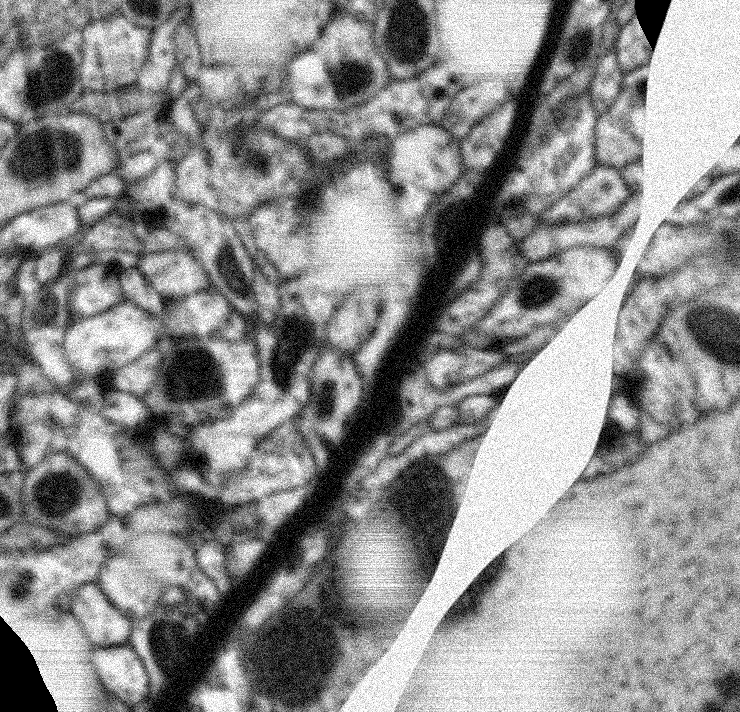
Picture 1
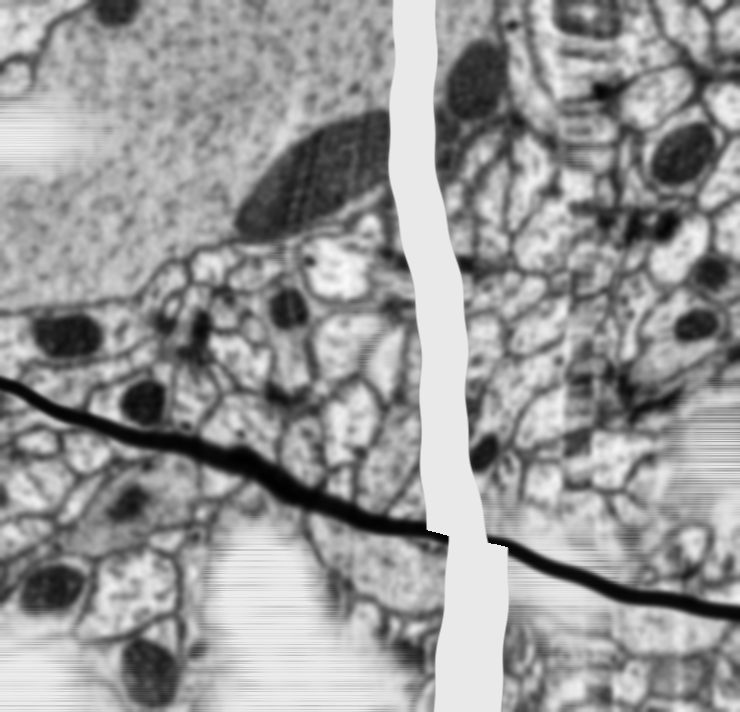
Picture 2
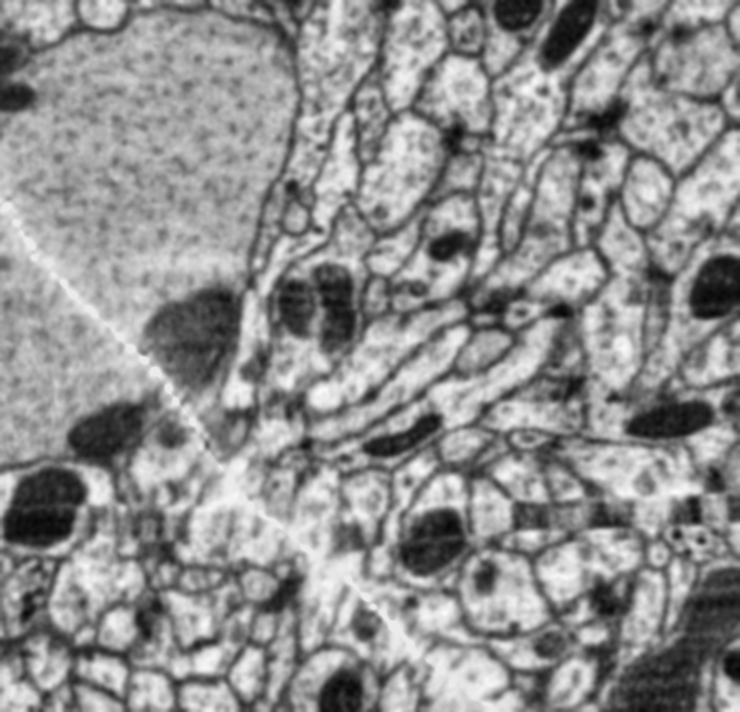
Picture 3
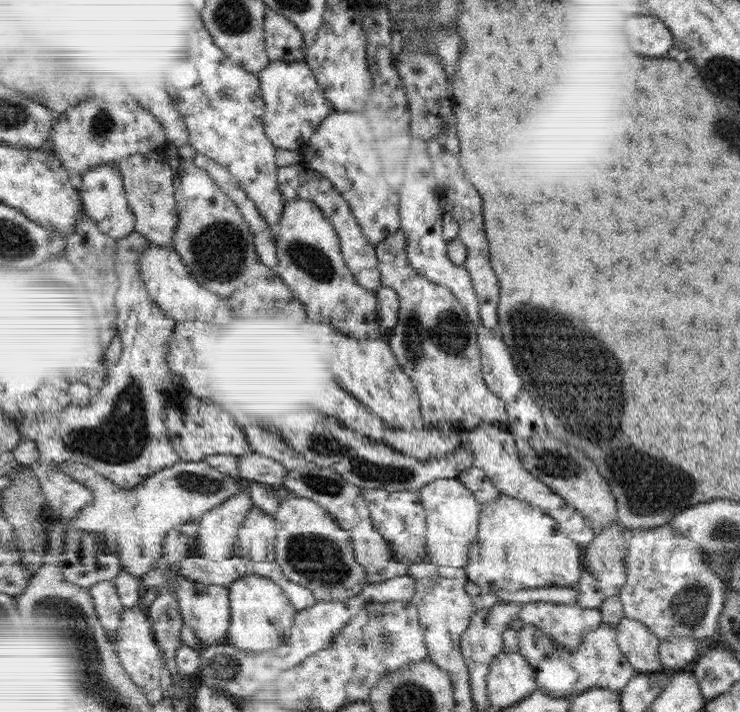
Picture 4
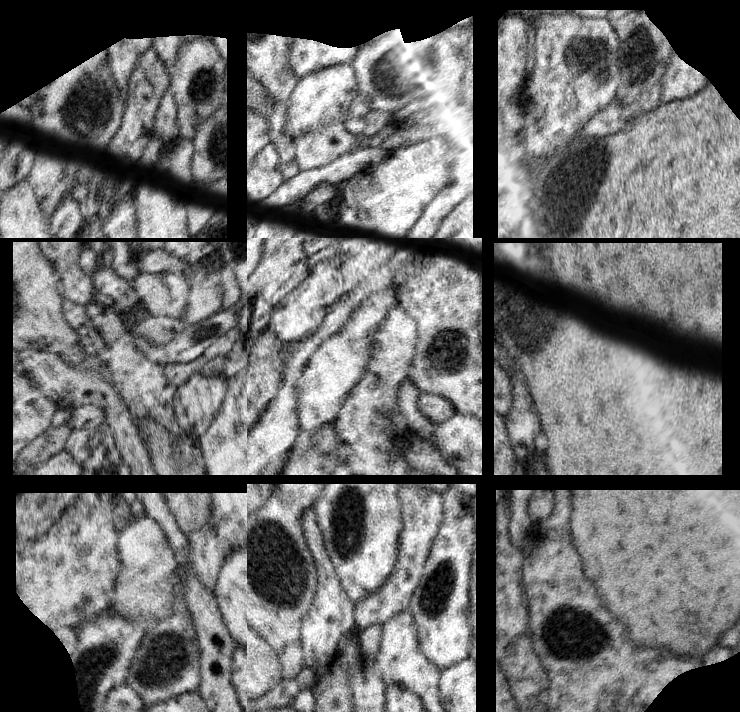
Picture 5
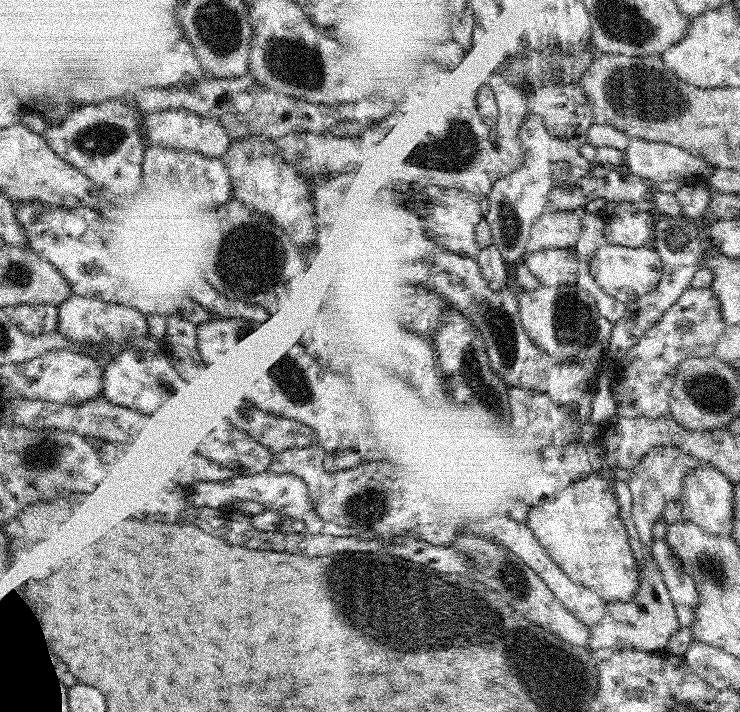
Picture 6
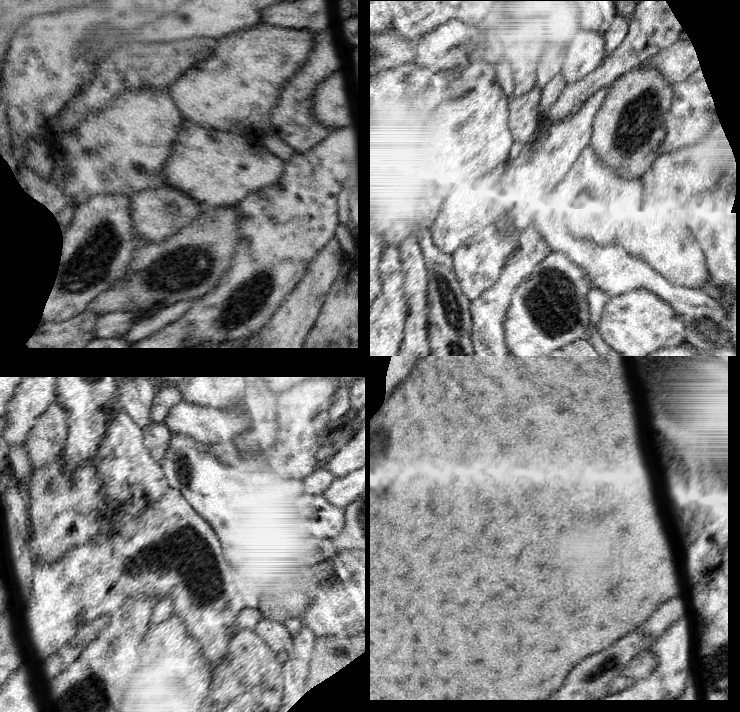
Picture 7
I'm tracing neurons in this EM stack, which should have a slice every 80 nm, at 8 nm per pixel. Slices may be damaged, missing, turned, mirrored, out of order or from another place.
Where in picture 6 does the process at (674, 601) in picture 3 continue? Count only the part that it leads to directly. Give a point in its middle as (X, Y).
(600, 136)

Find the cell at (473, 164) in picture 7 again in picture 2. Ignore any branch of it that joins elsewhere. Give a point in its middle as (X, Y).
(543, 243)

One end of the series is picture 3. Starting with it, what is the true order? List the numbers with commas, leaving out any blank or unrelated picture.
3, 7, 4, 6, 1, 5, 2

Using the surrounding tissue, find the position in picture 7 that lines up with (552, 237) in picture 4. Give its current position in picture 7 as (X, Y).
(578, 582)

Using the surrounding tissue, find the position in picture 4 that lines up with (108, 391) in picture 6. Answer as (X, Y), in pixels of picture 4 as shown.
(355, 114)

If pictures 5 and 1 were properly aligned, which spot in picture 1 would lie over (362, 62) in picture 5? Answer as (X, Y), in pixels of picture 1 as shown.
(139, 627)

